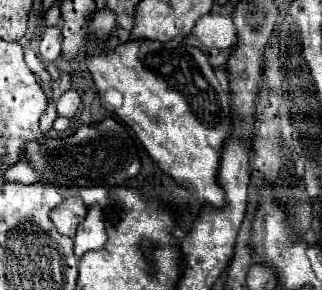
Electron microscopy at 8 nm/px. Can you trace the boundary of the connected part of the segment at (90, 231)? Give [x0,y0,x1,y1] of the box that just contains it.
[75,206,107,258]

